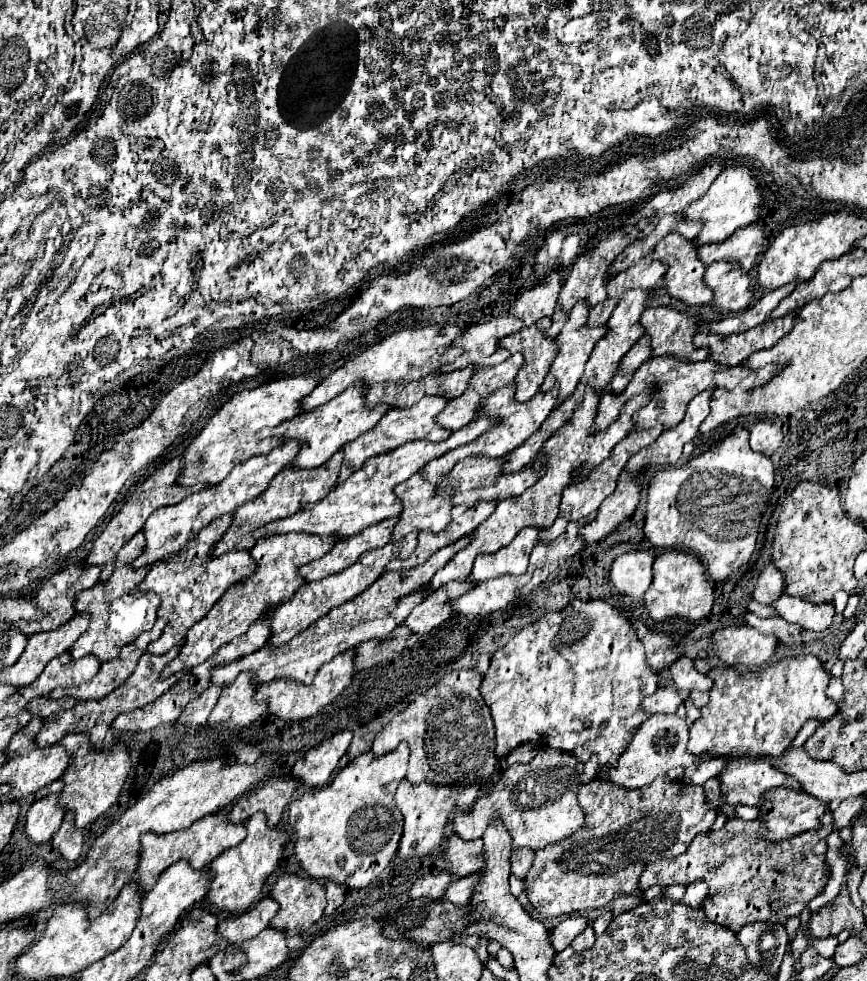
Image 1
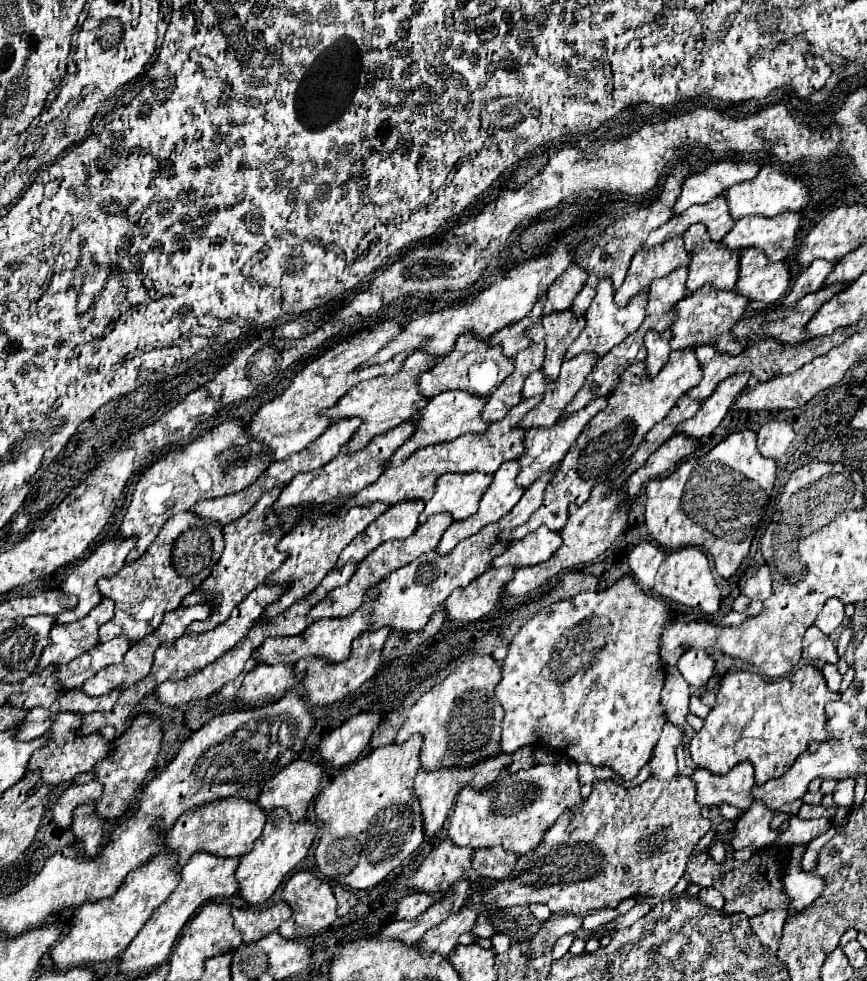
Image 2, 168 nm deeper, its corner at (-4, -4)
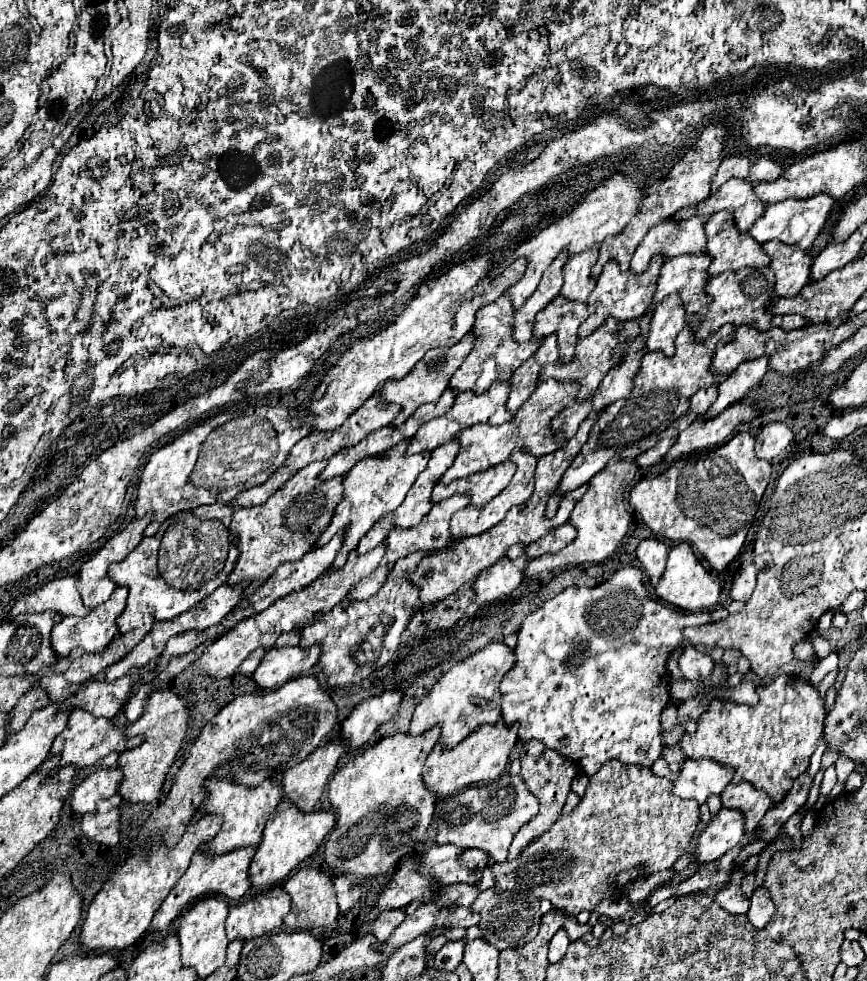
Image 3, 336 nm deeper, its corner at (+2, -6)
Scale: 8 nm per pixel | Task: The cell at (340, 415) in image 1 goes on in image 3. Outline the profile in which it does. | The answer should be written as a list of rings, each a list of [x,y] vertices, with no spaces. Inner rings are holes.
[[[465,335],[459,343],[451,345],[451,347],[437,347],[437,349],[431,349],[427,351],[427,355],[409,371],[407,377],[399,379],[399,381],[391,381],[387,385],[383,385],[377,393],[379,397],[385,401],[385,403],[395,403],[401,407],[399,415],[393,419],[391,427],[399,427],[403,423],[403,419],[411,417],[413,411],[417,407],[421,407],[423,403],[437,403],[439,397],[443,395],[443,391],[447,389],[447,379],[459,369],[459,365],[463,363],[467,351],[471,351],[473,347],[473,335]]]

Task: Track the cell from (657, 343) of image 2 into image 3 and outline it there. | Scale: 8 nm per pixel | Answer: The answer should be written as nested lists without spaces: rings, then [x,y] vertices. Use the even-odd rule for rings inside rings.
[[[671,295],[671,299],[665,299],[655,307],[651,329],[647,337],[647,349],[649,351],[661,351],[663,355],[671,357],[675,353],[675,337],[685,325],[685,311],[679,307],[679,297]]]

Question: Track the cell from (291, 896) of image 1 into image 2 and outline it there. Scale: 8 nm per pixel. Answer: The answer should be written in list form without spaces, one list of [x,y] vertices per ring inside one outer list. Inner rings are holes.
[[[299,871],[295,873],[283,887],[281,891],[281,899],[287,901],[293,909],[291,919],[287,919],[281,927],[279,933],[287,939],[301,939],[301,937],[309,937],[319,933],[321,929],[329,927],[335,919],[337,919],[337,901],[333,895],[333,889],[329,883],[325,883],[323,879],[319,879],[317,875],[309,873],[309,871]]]

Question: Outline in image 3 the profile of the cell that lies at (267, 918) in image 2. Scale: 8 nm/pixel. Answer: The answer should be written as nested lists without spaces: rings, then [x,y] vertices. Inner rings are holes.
[[[271,889],[267,893],[257,895],[255,899],[249,899],[241,905],[231,907],[225,929],[227,937],[233,939],[255,939],[261,935],[267,935],[281,927],[285,915],[289,913],[291,899],[283,889]]]

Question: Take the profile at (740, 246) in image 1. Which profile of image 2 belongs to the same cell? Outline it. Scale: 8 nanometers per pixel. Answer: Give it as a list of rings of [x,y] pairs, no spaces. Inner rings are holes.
[[[785,211],[777,217],[745,217],[721,241],[725,247],[757,247],[763,249],[769,261],[785,259],[795,247],[795,235],[801,227],[801,211]]]

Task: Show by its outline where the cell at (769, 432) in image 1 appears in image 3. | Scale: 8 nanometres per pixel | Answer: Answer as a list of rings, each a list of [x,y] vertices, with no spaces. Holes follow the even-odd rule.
[[[769,423],[755,437],[755,455],[765,461],[773,461],[791,443],[793,433],[785,423]]]

